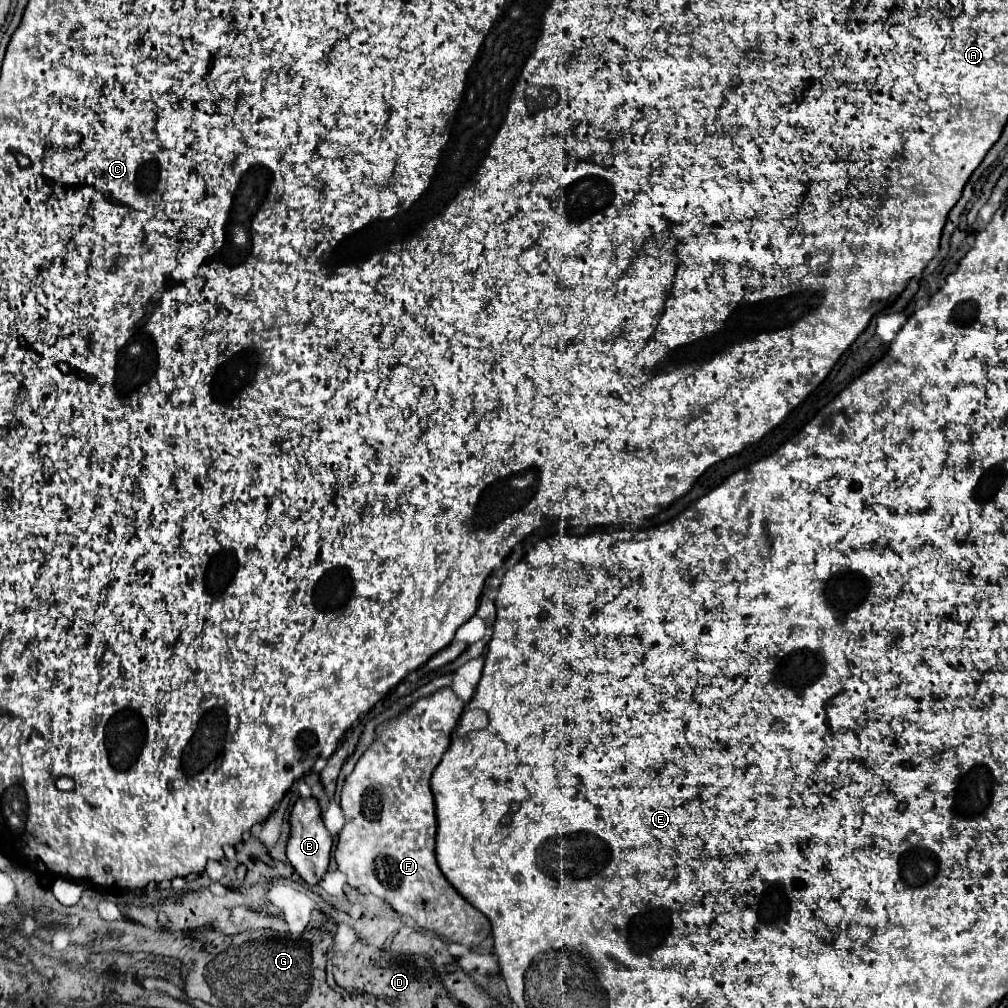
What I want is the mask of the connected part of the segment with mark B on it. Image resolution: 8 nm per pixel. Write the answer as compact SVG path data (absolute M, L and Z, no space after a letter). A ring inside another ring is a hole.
M297 798L291 816L289 816L289 824L291 824L291 834L289 834L289 842L287 842L287 860L293 864L293 868L297 870L297 874L307 882L307 884L317 884L323 874L327 872L329 866L329 858L331 858L331 846L333 846L333 838L327 832L323 818L321 818L321 808L319 802L315 798Z

